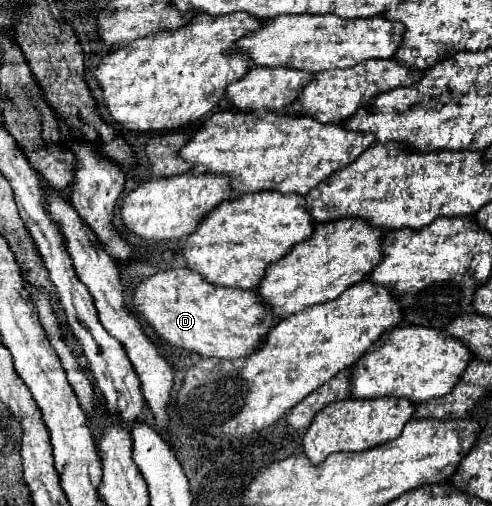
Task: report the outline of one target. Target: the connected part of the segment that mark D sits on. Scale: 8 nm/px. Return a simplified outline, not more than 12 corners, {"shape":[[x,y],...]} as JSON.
{"shape":[[188,268],[134,304],[160,338],[202,358],[260,348],[276,324],[256,290]]}

